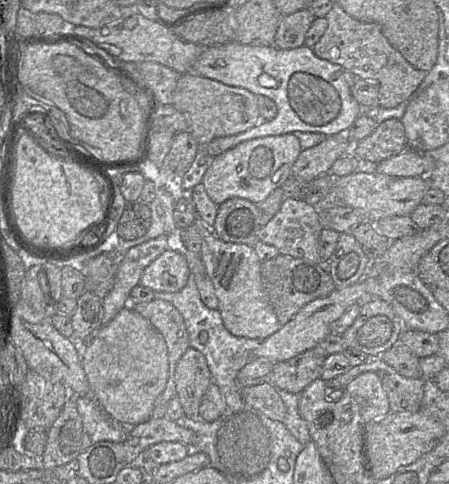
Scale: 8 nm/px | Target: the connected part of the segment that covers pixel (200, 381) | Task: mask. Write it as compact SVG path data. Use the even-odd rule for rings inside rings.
M189 347L179 360L175 371L176 396L185 417L199 417L201 400L212 383L205 356Z

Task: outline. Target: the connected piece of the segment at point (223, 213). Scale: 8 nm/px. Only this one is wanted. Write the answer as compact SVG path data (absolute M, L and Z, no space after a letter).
M233 197L218 206L212 228L223 242L254 246L258 241L260 212L258 205L239 197Z

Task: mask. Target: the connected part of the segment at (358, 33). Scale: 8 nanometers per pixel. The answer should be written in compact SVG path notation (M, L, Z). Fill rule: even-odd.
M335 4L326 15L327 28L319 41L312 47L321 59L338 64L354 77L374 80L379 83L379 107L394 108L417 93L428 72L415 69L383 35L381 27L372 22L362 22L349 16Z

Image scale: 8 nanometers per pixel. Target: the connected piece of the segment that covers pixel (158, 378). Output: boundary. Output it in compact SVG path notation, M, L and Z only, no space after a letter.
M126 306L107 325L101 326L88 342L79 346L91 397L102 410L124 427L147 422L151 417L155 400L166 387L169 374L166 342L150 321L137 313L133 306Z

